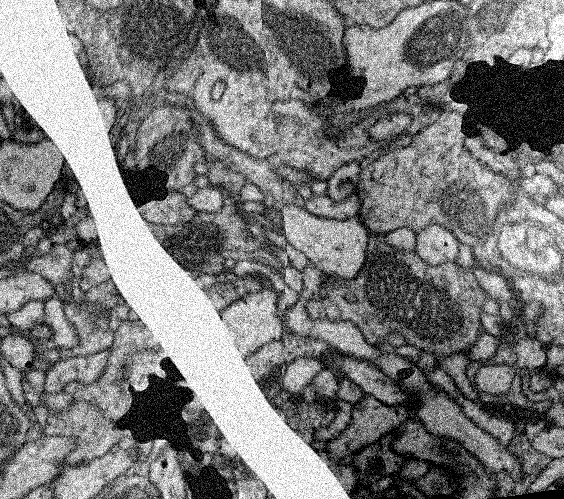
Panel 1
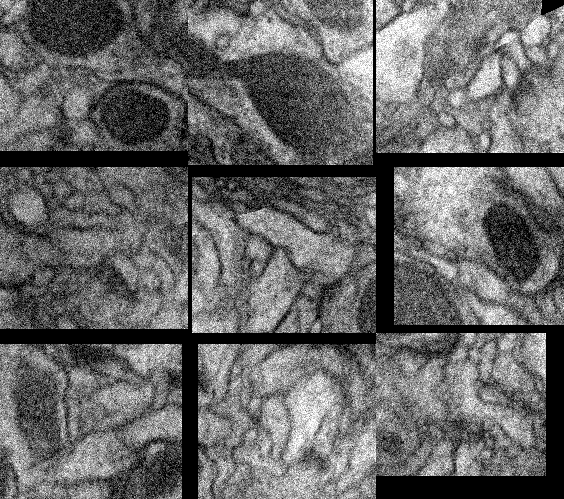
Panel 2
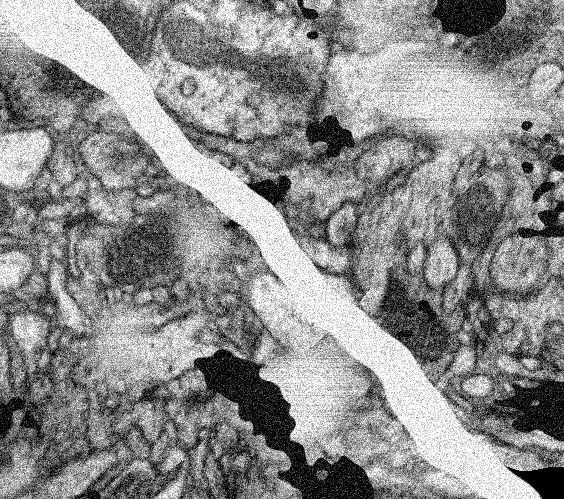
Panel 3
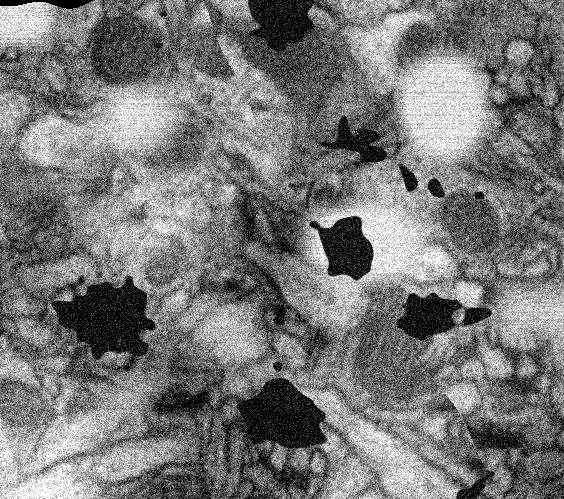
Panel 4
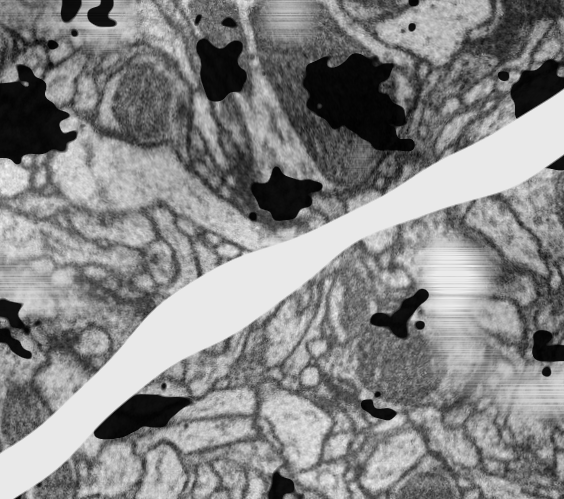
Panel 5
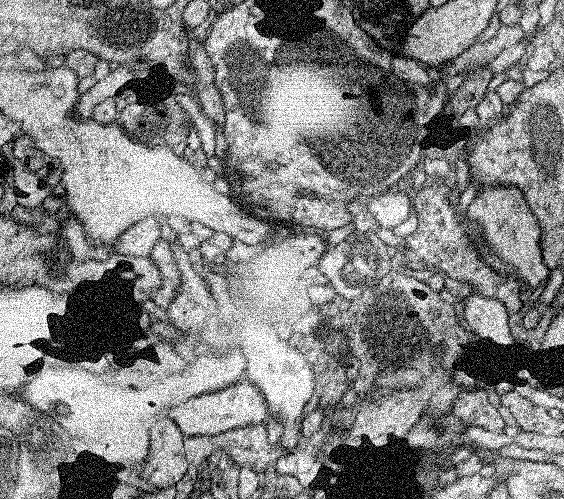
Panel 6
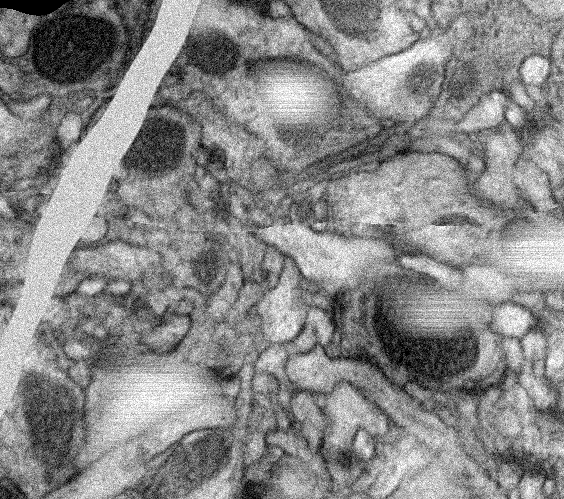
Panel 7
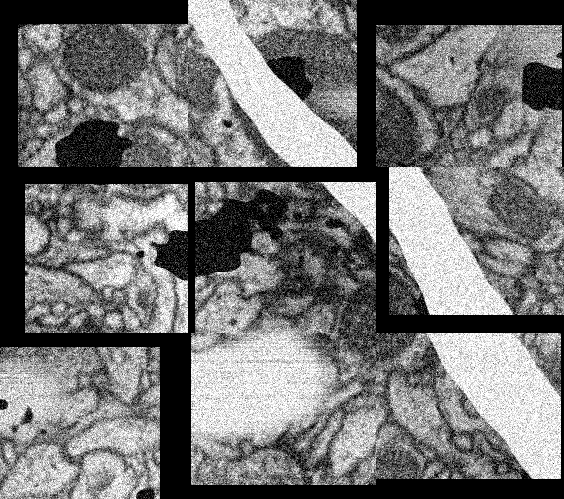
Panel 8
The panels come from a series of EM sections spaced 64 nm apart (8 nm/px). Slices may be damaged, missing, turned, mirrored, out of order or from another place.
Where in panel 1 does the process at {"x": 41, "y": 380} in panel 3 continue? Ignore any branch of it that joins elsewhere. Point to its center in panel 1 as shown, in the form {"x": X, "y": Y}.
{"x": 62, "y": 403}

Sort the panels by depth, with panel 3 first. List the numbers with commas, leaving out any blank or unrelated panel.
3, 1, 4, 7, 2, 8, 5, 6

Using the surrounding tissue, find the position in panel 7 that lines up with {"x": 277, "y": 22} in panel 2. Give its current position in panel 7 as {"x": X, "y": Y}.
{"x": 295, "y": 27}

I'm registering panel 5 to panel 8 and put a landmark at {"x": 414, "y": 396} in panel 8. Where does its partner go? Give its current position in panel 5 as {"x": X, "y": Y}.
{"x": 445, "y": 431}

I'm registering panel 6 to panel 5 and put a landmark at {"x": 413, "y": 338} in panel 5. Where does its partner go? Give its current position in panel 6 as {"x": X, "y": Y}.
{"x": 410, "y": 306}

